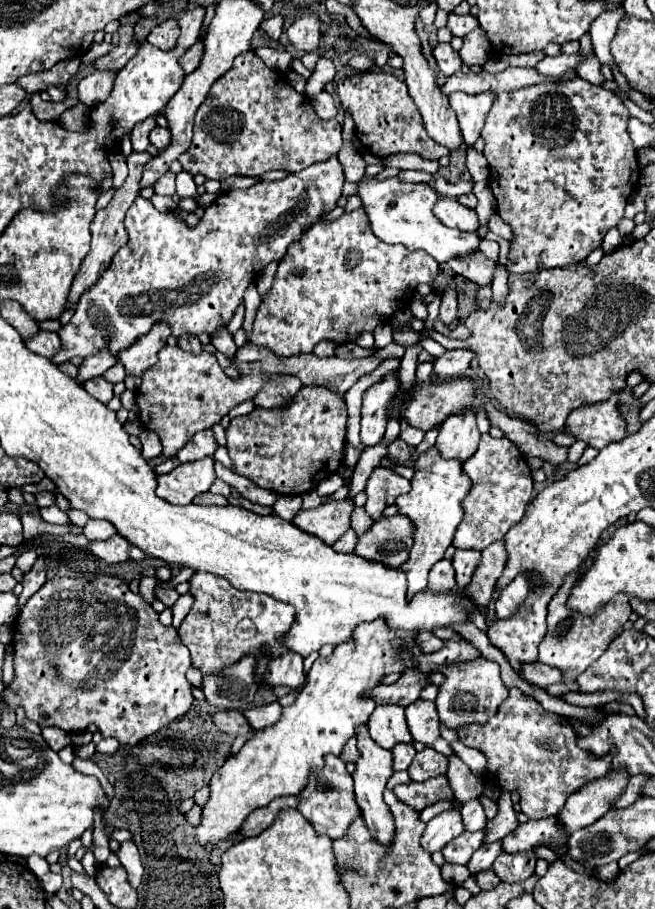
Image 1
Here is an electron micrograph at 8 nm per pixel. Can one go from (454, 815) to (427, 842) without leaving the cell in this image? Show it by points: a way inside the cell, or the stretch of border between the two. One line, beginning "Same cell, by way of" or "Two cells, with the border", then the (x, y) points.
Same cell, by way of (431, 833), (426, 840)

